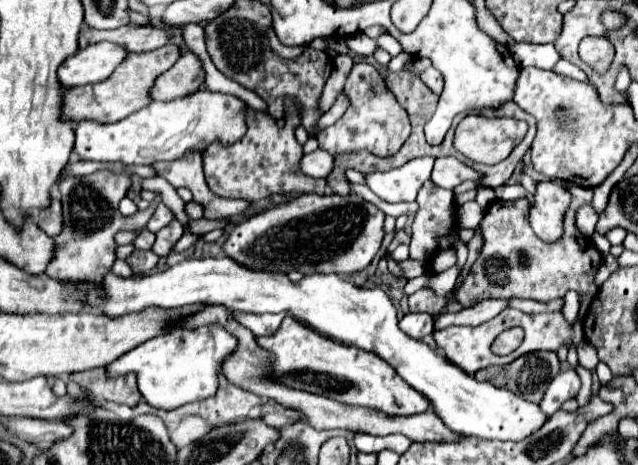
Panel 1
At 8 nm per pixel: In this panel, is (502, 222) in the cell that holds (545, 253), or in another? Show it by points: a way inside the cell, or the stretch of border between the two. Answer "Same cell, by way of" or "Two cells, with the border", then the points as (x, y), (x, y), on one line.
Same cell, by way of (506, 238)

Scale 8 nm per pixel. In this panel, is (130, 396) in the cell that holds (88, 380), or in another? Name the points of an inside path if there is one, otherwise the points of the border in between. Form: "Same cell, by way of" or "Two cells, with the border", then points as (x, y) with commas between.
Same cell, by way of (109, 395)

